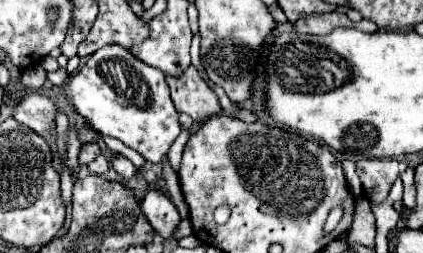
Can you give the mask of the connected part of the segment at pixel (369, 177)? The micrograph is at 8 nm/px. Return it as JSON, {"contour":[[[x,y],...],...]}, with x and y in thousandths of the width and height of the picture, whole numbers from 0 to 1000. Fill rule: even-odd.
{"contour":[[[853,628],[844,636],[844,692],[858,731],[858,763],[877,810],[905,802],[920,771],[924,723],[939,708],[934,628]]]}

